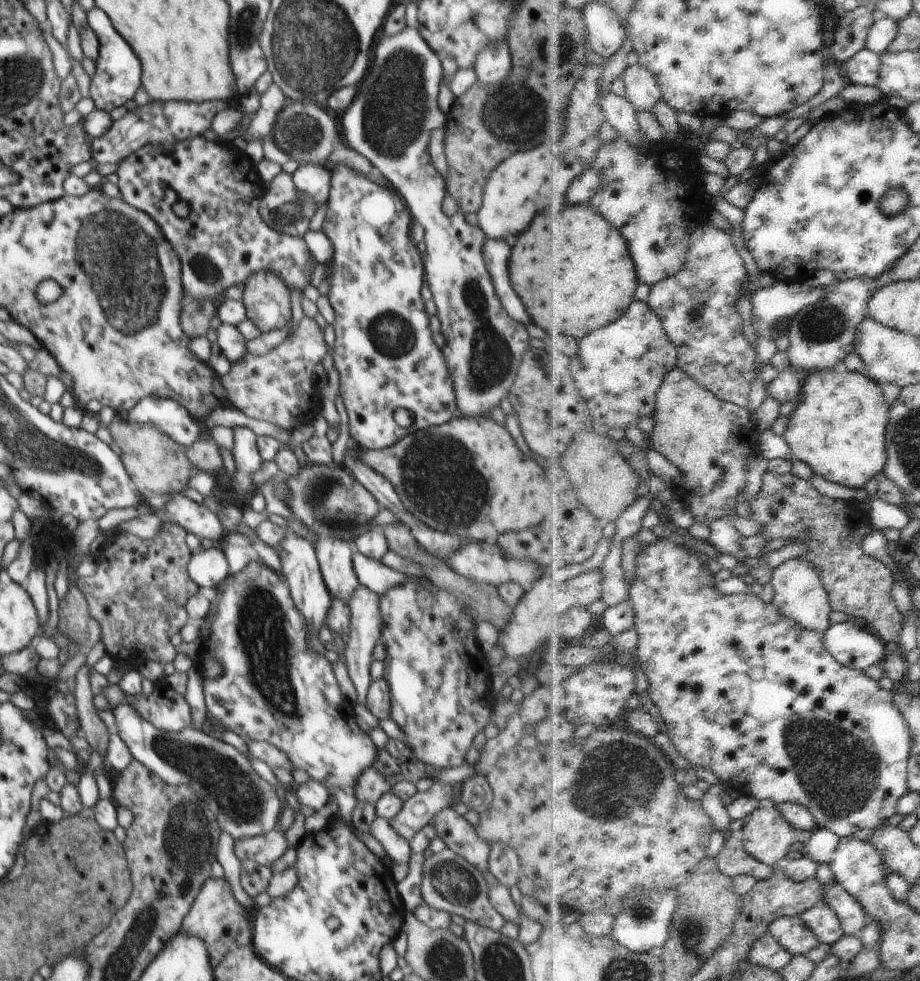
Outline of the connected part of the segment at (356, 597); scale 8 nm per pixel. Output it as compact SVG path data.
M358 584L347 604L351 612L350 632L348 632L343 657L346 659L347 672L356 690L356 703L365 704L366 694L368 694L368 688L370 688L371 682L370 665L373 662L374 647L381 641L382 614L380 613L379 596L372 592L372 590L366 588L366 586Z

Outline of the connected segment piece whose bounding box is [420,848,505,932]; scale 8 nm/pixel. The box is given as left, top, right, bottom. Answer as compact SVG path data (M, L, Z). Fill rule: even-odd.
M448 848L442 852L433 853L423 863L420 891L424 903L431 908L444 911L448 915L455 913L466 921L477 923L479 926L494 931L501 932L504 927L504 918L492 908L488 900L488 884L482 873Z

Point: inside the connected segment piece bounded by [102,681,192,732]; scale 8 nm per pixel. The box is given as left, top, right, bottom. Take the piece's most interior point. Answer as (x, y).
(166, 709)

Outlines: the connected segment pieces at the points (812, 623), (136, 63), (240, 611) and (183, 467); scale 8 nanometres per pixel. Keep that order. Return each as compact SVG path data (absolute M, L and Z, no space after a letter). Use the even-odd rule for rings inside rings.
M796 557L788 559L775 568L771 584L776 595L772 602L776 603L784 614L798 621L804 628L811 631L827 632L833 626L831 594L824 584L822 575L808 559Z
M94 7L87 12L87 20L88 26L94 31L99 42L99 57L95 64L96 73L91 80L90 98L96 108L110 113L114 108L126 105L128 101L135 98L135 94L142 86L142 68L140 68L140 60L132 52L130 44L114 28L110 17L102 9Z
M250 560L242 570L227 578L227 584L215 588L216 600L218 601L217 612L210 625L209 637L206 644L207 653L212 658L216 658L216 662L220 664L220 674L218 676L214 676L214 678L208 676L208 678L202 679L208 716L216 720L216 722L220 722L225 729L239 735L245 742L252 740L252 742L268 743L276 746L276 748L280 748L284 752L284 756L288 756L288 760L292 762L292 766L305 770L311 779L322 783L329 793L332 793L332 790L336 790L336 788L351 793L360 774L376 762L378 749L373 744L369 734L364 732L364 730L352 730L354 722L350 722L352 720L350 716L354 716L354 704L342 695L342 690L340 690L331 663L327 661L324 655L316 654L316 652L312 653L312 650L308 648L308 622L296 609L287 584L278 573L266 566L261 560L257 562Z
M114 420L108 424L108 430L112 430L115 442L122 449L121 460L131 483L146 501L156 494L172 495L184 492L188 487L188 478L201 472L186 458L185 446L174 442L156 426L131 425Z

